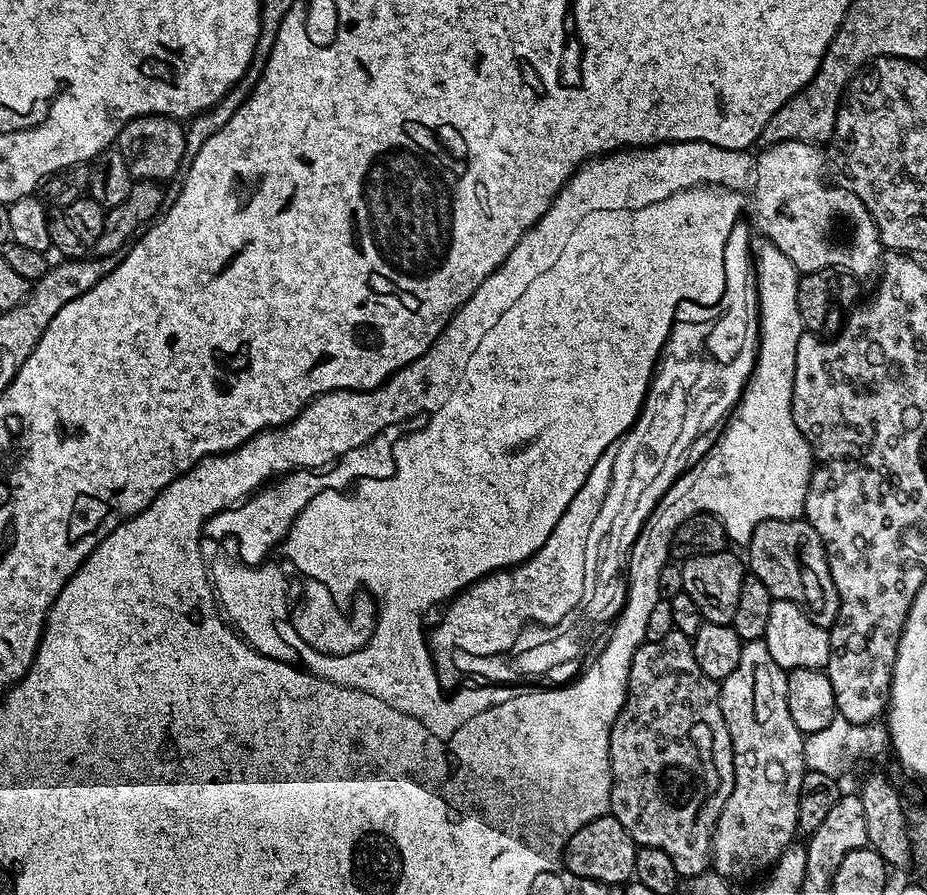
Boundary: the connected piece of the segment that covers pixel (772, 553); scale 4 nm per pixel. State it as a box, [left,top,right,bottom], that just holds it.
[746,519,840,629]

